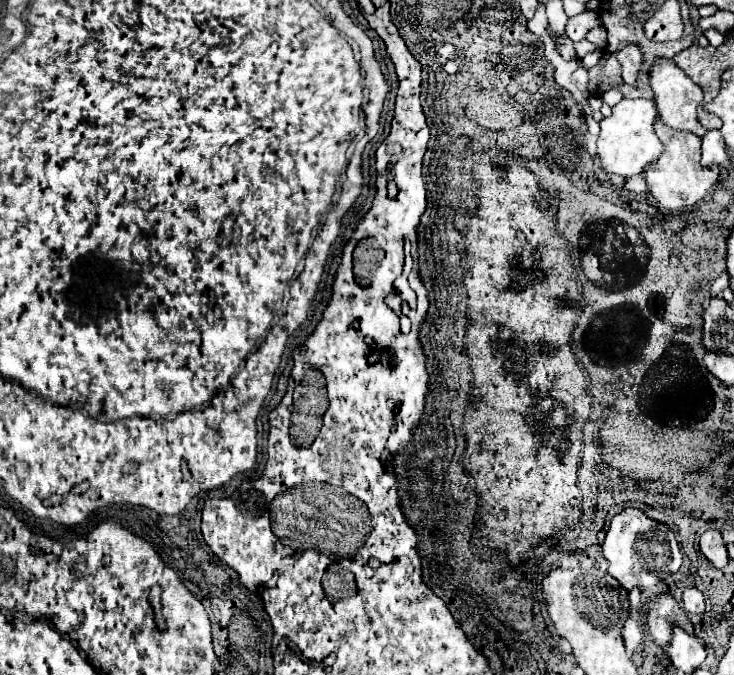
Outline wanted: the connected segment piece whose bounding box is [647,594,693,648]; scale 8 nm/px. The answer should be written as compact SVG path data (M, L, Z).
M657 594L647 610L647 626L653 636L653 640L659 646L667 646L671 640L671 630L675 626L681 626L685 630L693 630L693 624L689 622L687 614L681 610L681 604L671 594Z

